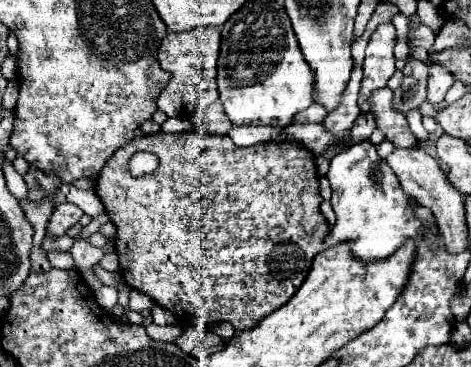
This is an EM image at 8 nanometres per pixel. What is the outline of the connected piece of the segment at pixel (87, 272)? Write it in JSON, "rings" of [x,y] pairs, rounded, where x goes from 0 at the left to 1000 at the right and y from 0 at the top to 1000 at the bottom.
{"rings":[[[159,654],[159,665],[151,670],[151,698],[159,708],[159,730],[172,741],[172,752],[180,757],[185,779],[206,796],[219,774],[214,763],[202,752],[202,719],[210,719],[210,708],[240,687],[240,670],[223,670],[223,676],[202,676],[193,670],[189,659],[176,659],[176,654]]]}

